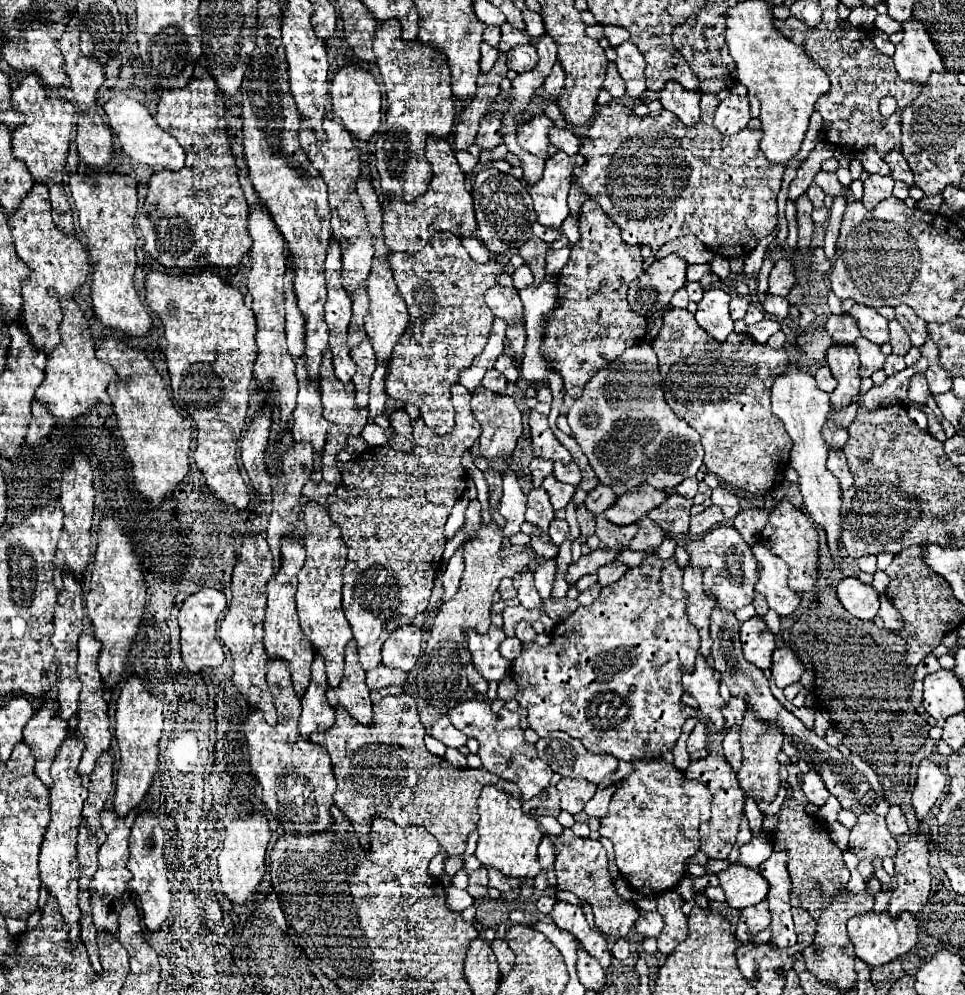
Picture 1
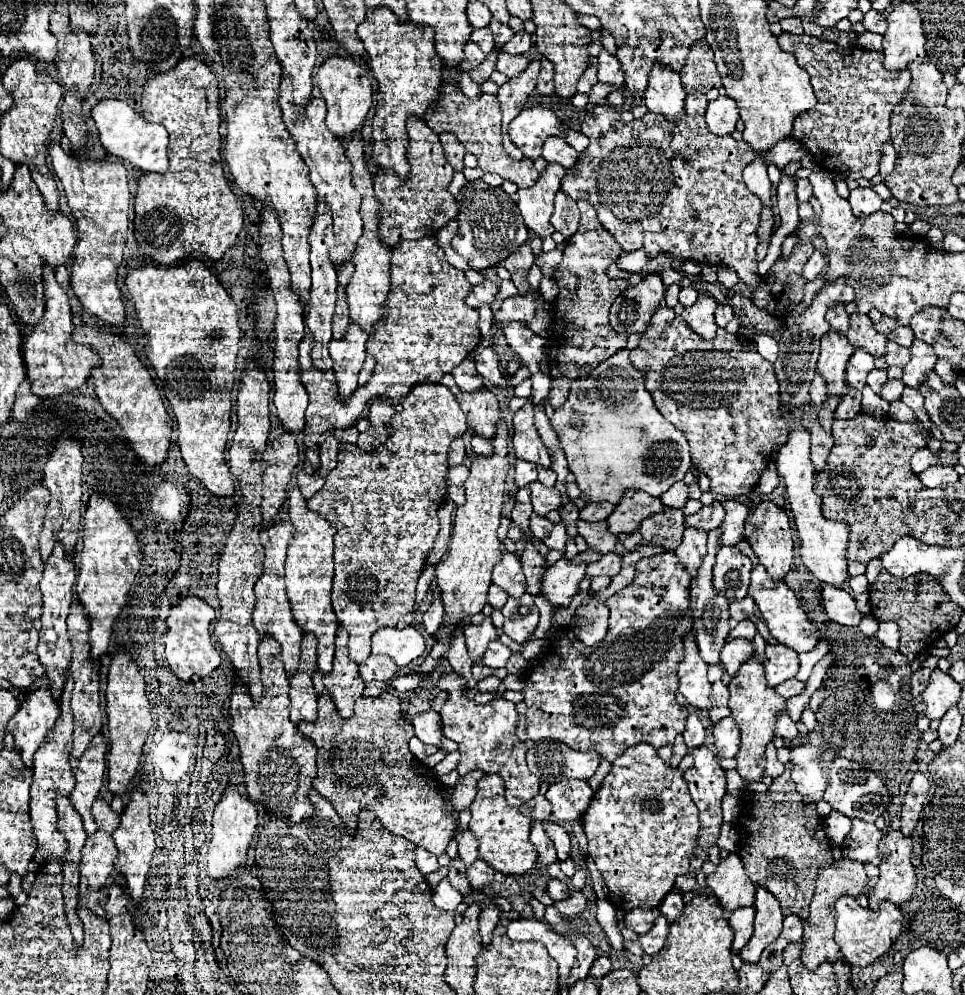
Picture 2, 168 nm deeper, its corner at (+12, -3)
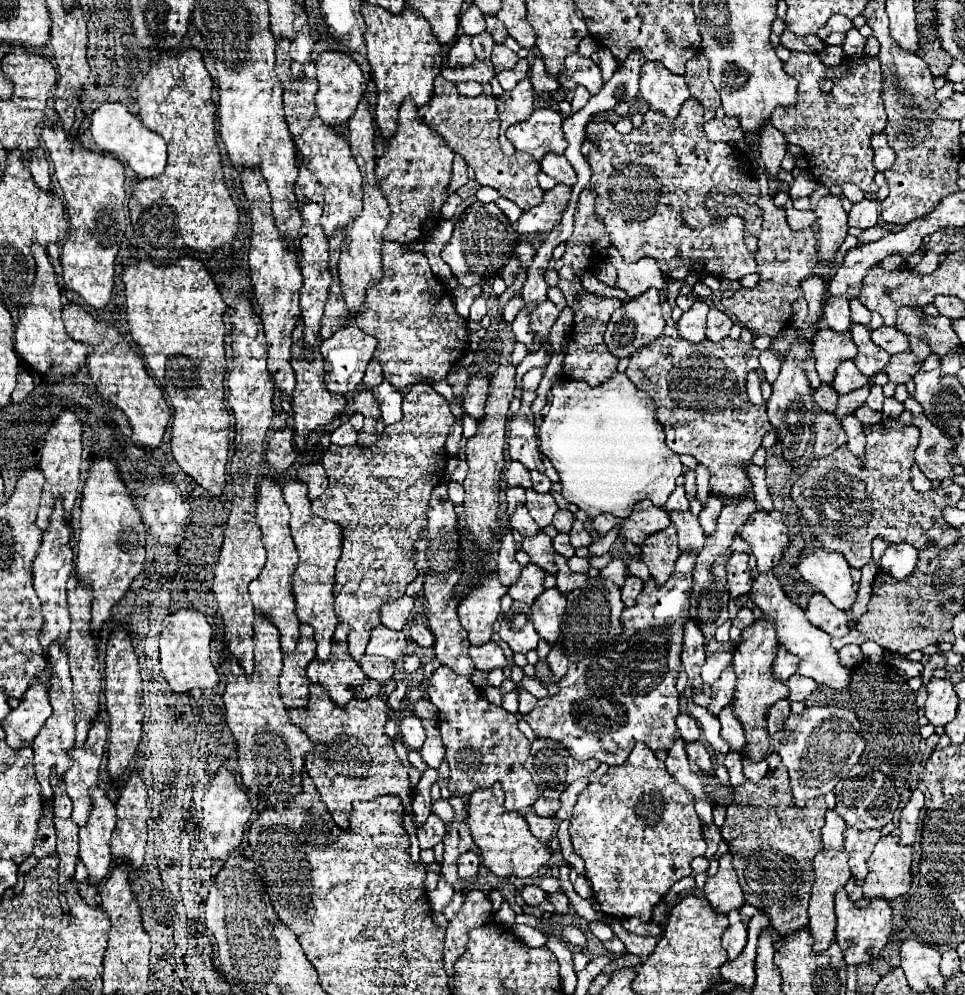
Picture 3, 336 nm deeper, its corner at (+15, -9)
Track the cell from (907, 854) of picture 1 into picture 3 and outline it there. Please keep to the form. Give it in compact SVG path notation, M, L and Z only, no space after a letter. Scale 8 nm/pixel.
M882 836L868 858L868 868L870 874L864 880L864 898L874 900L874 898L884 898L888 902L904 896L908 888L912 886L912 846L900 846L898 836Z

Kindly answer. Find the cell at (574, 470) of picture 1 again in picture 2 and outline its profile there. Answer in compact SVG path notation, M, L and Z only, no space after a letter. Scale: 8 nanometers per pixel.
M539 466L539 476L537 476L537 480L543 484L543 486L555 486L555 482L557 482L557 474L551 470L551 468L543 468L543 466Z

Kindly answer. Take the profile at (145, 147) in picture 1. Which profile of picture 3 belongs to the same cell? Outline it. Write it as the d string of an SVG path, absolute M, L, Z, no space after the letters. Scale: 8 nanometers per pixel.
M102 104L92 114L90 132L100 150L120 162L130 164L138 178L160 178L166 168L166 142L156 132L148 130L124 104Z

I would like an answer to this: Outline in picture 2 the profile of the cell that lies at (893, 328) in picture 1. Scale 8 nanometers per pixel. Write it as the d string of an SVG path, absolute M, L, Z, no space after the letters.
M889 342L889 344L887 344L885 360L887 360L889 366L907 366L909 358L911 358L909 348L903 348L903 346L895 344L895 342Z

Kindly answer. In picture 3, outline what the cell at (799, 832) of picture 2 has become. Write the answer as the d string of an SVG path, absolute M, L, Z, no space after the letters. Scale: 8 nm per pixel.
M784 768L770 770L760 784L744 782L734 788L734 800L726 808L722 838L734 856L734 870L744 890L746 902L764 910L776 934L788 936L808 926L810 888L814 884L814 856L822 850L820 828L824 824L826 802L818 798L798 808L788 786Z

